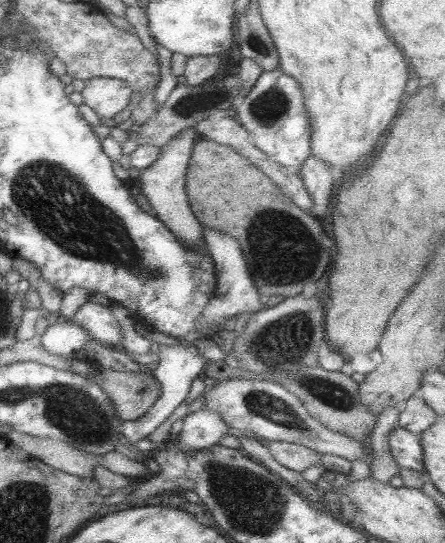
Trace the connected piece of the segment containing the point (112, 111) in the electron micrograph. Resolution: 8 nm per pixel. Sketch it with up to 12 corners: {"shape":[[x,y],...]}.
{"shape":[[123,80],[84,81],[82,103],[113,118],[133,100]]}

